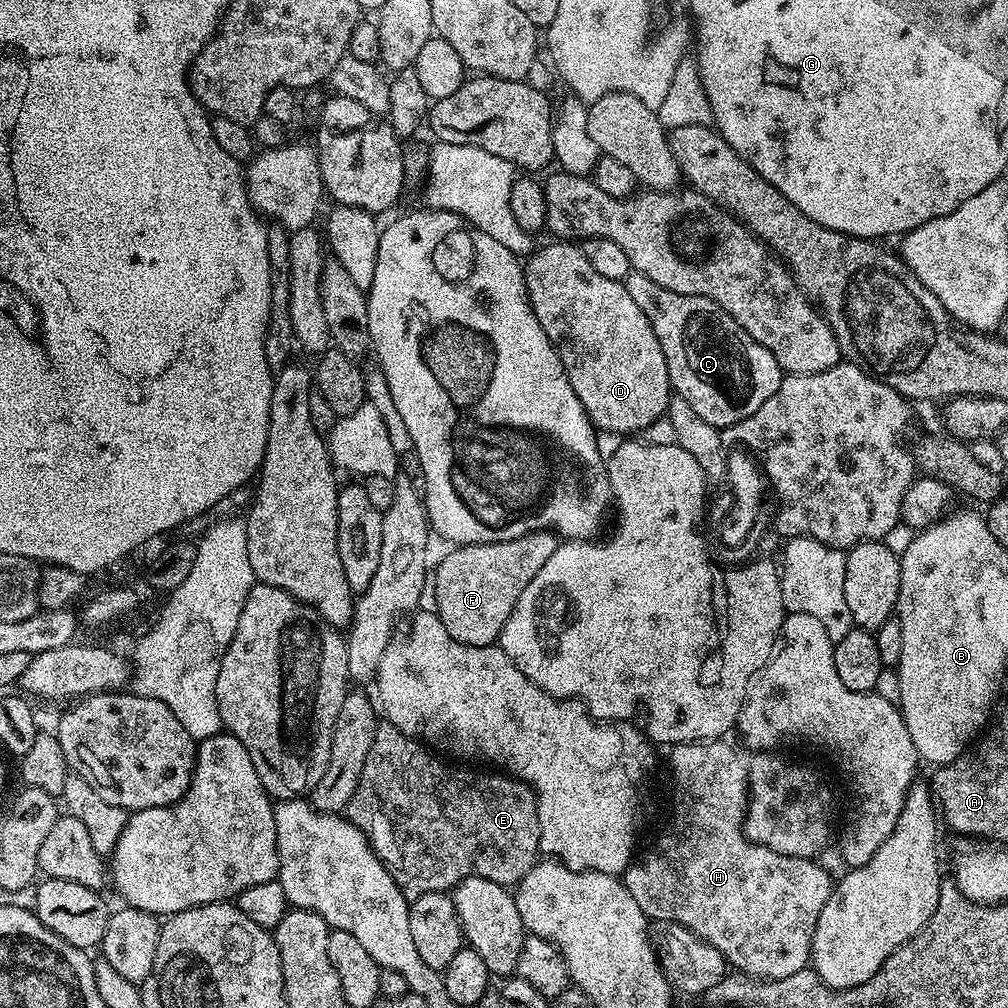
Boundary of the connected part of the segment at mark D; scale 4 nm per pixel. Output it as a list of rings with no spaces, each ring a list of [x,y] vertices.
[[[552,243],[556,244],[537,247],[524,264],[524,281],[534,314],[542,330],[546,330],[546,338],[550,338],[570,386],[574,386],[574,394],[578,394],[578,402],[582,402],[593,425],[601,433],[643,433],[650,422],[665,419],[668,403],[674,395],[658,334],[654,334],[654,326],[646,318],[642,306],[630,298],[627,283],[598,274],[575,243]]]

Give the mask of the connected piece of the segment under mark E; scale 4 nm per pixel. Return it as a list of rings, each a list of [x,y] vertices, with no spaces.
[[[387,722],[377,723],[374,740],[370,742],[370,752],[366,754],[366,766],[362,766],[358,786],[344,811],[347,819],[365,833],[369,842],[372,843],[376,857],[383,862],[386,870],[394,878],[396,885],[403,890],[404,897],[410,902],[417,900],[418,897],[427,892],[448,892],[471,876],[490,878],[490,882],[498,882],[505,886],[519,884],[520,879],[538,863],[538,857],[541,855],[536,791],[529,784],[516,779],[515,776],[501,774],[496,770],[488,770],[492,772],[475,772],[472,768],[455,768],[452,764],[443,764],[435,755],[439,756],[435,751],[425,747],[421,741],[415,740],[413,736],[402,734],[402,730],[398,730],[393,724]]]

